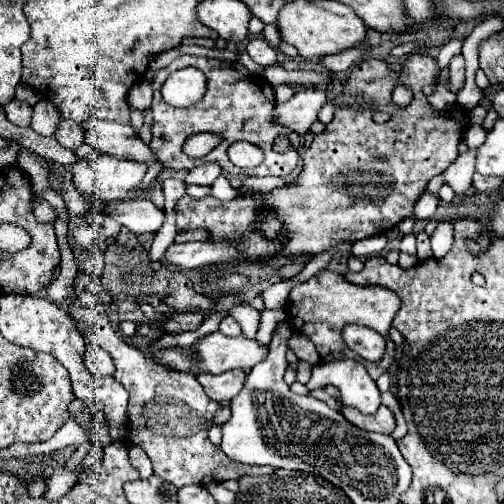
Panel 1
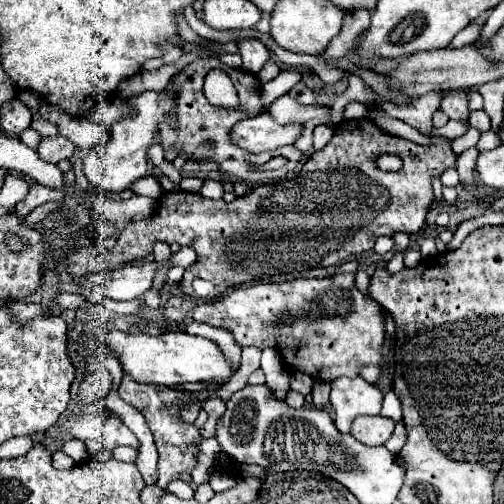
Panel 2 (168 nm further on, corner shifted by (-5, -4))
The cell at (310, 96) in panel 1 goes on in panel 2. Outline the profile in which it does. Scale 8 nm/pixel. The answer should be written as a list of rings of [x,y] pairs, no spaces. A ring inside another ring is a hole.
[[[264,112],[254,118],[236,122],[230,130],[230,140],[232,144],[236,144],[246,152],[260,154],[286,144],[294,144],[300,132],[302,132],[300,124],[278,126],[278,122],[268,112]]]

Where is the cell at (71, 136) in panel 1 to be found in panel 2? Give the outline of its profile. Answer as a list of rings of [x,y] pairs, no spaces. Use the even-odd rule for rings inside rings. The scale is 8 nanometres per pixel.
[[[60,136],[44,138],[38,146],[38,156],[46,162],[52,162],[52,164],[58,164],[60,160],[70,158],[72,152],[74,152],[72,142],[68,142],[66,138],[60,138]]]

